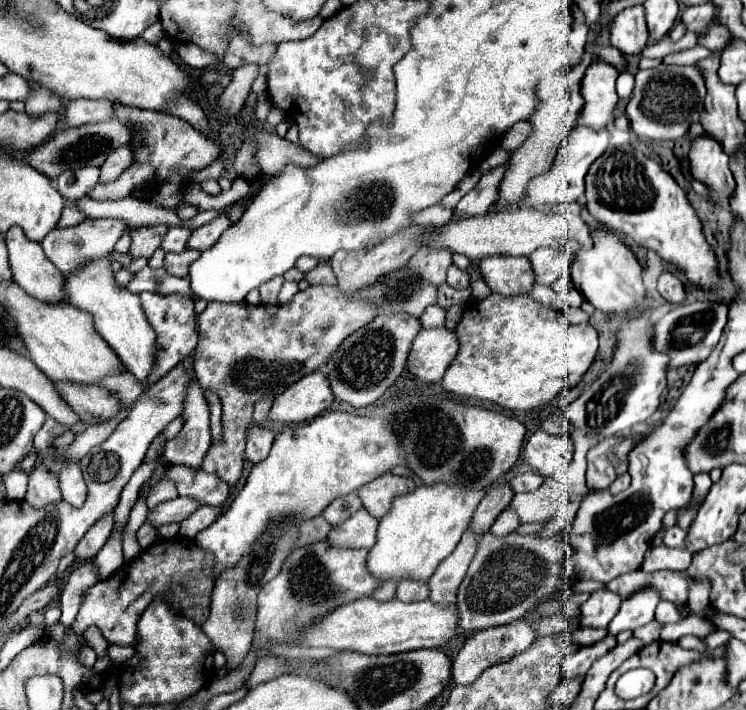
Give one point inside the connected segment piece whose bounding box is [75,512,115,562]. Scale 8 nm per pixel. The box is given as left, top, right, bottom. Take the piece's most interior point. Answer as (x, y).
(91, 543)

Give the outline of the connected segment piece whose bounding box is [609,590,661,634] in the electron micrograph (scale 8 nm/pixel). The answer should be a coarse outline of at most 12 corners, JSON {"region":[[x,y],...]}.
{"region":[[657,590],[623,600],[609,634],[635,630],[653,620]]}

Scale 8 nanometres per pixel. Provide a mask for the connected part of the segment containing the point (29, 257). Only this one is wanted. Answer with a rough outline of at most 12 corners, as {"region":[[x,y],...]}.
{"region":[[19,226],[7,230],[13,282],[61,302],[65,276]]}

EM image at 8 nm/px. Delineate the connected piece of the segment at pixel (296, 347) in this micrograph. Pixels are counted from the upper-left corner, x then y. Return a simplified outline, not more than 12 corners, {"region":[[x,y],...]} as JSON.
{"region":[[309,286],[285,306],[211,302],[195,378],[223,404],[203,470],[233,486],[253,404],[377,318]]}

